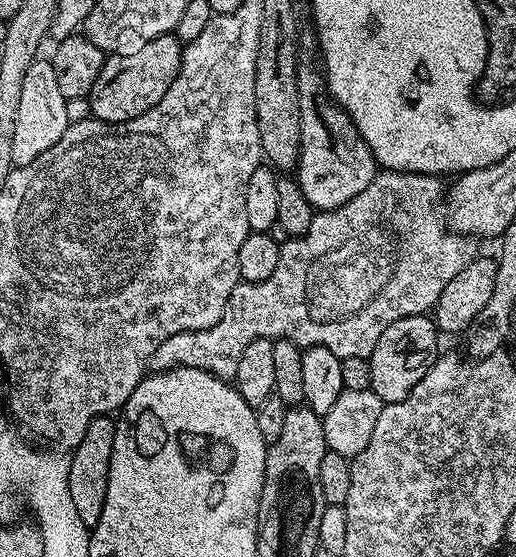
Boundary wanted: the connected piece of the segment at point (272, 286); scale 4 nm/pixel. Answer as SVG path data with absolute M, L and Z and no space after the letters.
M379 170L368 185L368 189L364 189L364 193L352 197L352 201L348 201L336 209L317 212L314 220L311 221L301 237L287 238L285 240L287 243L281 244L280 261L276 265L276 273L272 273L272 277L259 283L239 282L238 286L232 289L232 297L228 297L228 305L224 305L224 317L220 317L220 321L216 321L216 325L199 331L176 333L172 337L168 337L168 341L160 341L156 353L152 353L150 358L149 370L157 373L170 371L174 367L195 367L212 373L218 379L232 381L236 377L236 365L240 365L240 353L244 353L244 349L248 349L248 345L252 345L252 341L257 339L287 339L303 349L327 347L332 349L332 353L336 353L336 357L340 360L348 357L369 359L372 349L376 349L376 341L380 341L380 333L384 333L384 329L388 329L388 325L392 325L392 321L400 321L409 315L427 314L438 304L440 293L444 293L444 285L448 285L448 281L452 281L452 277L456 277L456 273L460 273L460 269L464 269L464 265L468 265L479 254L478 247L474 244L477 242L471 236L448 233L444 210L444 185L442 187L442 183L443 180L436 175L417 175L411 171Z

